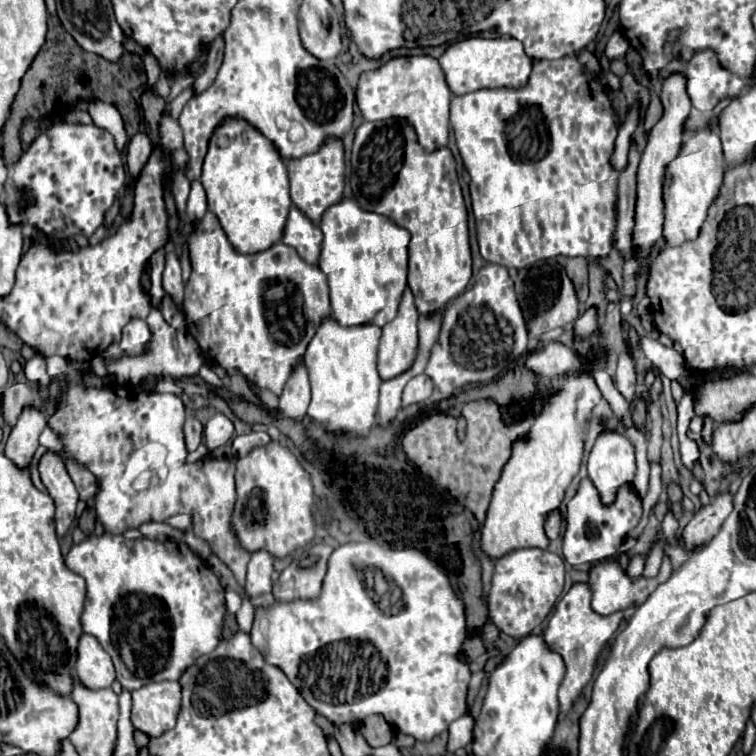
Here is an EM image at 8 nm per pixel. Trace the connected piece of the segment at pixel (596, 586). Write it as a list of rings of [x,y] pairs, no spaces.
[[[663,556],[663,564],[661,570],[657,574],[657,578],[629,578],[627,572],[617,564],[617,562],[607,562],[607,564],[597,564],[595,568],[589,570],[589,588],[593,592],[593,600],[591,600],[591,608],[601,614],[601,616],[609,616],[613,612],[621,612],[627,610],[627,606],[639,606],[643,604],[643,600],[647,600],[647,596],[659,586],[663,584],[669,576],[673,574],[673,566],[669,556]]]

